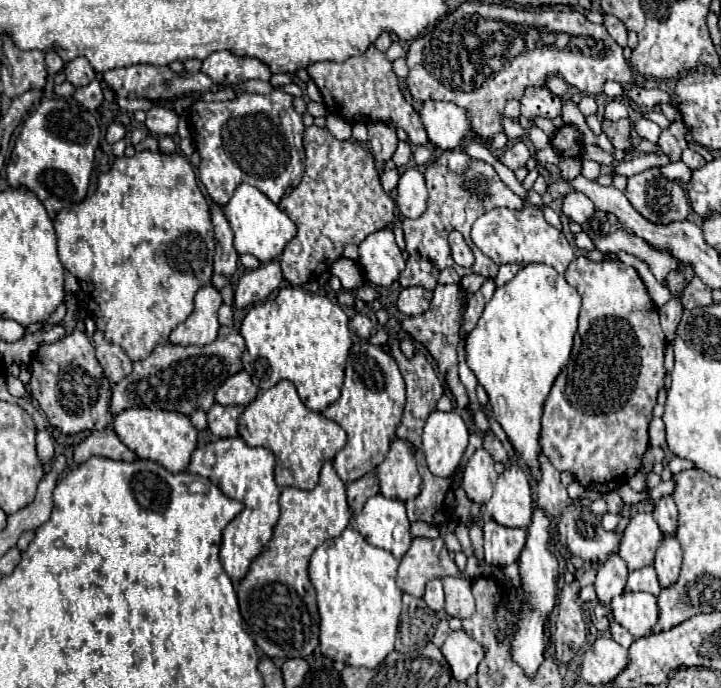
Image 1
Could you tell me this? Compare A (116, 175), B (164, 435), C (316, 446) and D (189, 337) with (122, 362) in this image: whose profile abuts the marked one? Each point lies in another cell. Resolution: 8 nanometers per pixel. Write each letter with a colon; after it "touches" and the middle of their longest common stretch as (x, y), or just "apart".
A: touches (115, 343)
B: apart
C: apart
D: apart

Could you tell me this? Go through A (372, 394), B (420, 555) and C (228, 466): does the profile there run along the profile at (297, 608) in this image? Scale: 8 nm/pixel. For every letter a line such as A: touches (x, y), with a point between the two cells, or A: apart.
A: touches (337, 473)
B: apart
C: touches (270, 538)

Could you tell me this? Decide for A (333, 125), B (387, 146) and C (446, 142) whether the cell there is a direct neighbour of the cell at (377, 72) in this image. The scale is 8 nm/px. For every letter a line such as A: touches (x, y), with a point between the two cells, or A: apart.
A: touches (341, 117)
B: touches (377, 121)
C: touches (423, 127)

